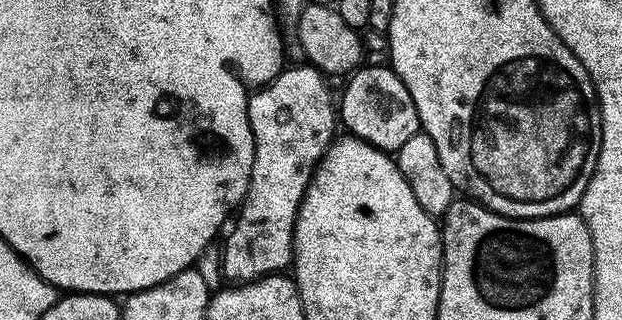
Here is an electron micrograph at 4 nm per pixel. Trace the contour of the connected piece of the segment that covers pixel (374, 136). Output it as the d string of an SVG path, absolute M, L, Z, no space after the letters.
M359 66L345 80L346 88L340 95L340 123L347 127L349 134L355 139L362 139L368 145L387 153L396 153L408 137L419 134L420 124L416 105L412 101L412 93L400 81L393 67Z

